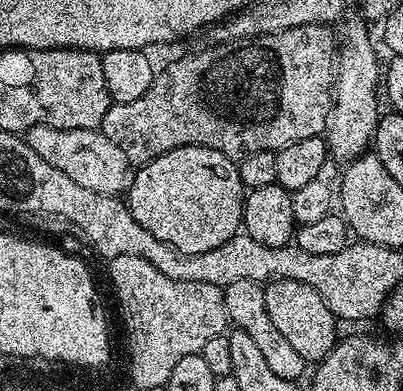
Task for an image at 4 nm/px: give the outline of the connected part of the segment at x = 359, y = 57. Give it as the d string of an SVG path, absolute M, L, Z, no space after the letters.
M359 16L350 17L339 26L341 29L338 29L332 109L328 112L326 130L328 156L335 160L337 157L340 163L364 156L371 146L372 137L376 134L376 125L382 116L380 101L376 98L376 92L381 92L382 89L382 61L380 65L379 59L376 58L376 49L372 46L371 35L368 34L369 26Z

